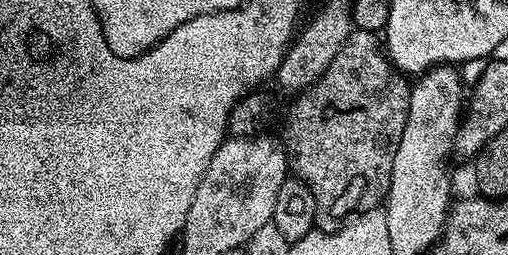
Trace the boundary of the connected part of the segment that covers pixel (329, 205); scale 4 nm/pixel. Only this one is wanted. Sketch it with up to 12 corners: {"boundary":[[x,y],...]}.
{"boundary":[[351,31],[280,143],[333,229],[385,201],[411,81]]}

